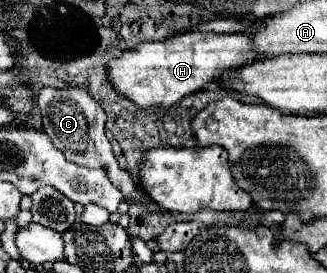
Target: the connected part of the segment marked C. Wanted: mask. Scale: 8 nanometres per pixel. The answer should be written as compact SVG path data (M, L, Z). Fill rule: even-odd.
M44 87L38 97L38 107L42 111L42 125L46 135L52 139L54 147L58 147L68 161L82 165L82 167L102 167L106 169L110 181L120 187L126 199L134 203L144 203L142 195L138 193L138 187L134 185L130 173L126 173L118 161L114 159L112 145L104 135L104 125L106 125L106 113L96 103L84 89L80 87L66 87L66 89L52 89Z

